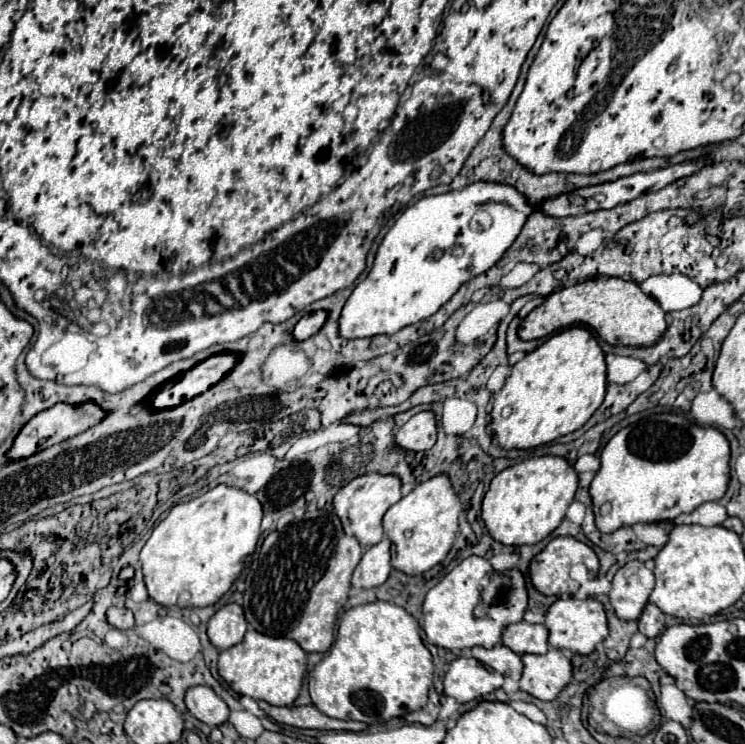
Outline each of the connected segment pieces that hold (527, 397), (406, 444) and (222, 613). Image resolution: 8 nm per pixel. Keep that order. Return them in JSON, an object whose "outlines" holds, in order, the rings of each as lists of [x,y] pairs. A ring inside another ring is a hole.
{"outlines":[[[[585,327],[553,333],[541,347],[511,367],[505,387],[493,395],[491,427],[503,449],[531,449],[573,433],[597,411],[607,389],[607,363]]],[[[433,411],[413,415],[395,435],[395,443],[409,451],[427,451],[437,441],[437,421]]],[[[237,603],[223,605],[209,619],[209,625],[207,625],[209,641],[221,651],[237,645],[243,639],[245,631],[247,631],[247,621],[243,617],[241,605],[237,605]]]]}

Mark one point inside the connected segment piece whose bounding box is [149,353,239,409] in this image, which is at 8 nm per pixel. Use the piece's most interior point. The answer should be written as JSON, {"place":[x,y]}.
{"place":[197,380]}

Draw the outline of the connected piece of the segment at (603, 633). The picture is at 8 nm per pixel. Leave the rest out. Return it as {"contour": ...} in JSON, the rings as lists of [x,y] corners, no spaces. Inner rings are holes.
{"contour":[[[557,599],[545,615],[545,627],[549,629],[549,645],[557,647],[557,649],[567,649],[573,653],[581,653],[587,655],[591,653],[597,643],[601,643],[607,635],[609,635],[609,627],[607,627],[607,615],[603,609],[603,603],[595,601],[595,599]]]}

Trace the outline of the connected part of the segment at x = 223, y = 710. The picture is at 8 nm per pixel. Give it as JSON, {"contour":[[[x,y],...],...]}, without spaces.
{"contour":[[[205,685],[191,687],[185,695],[185,705],[199,721],[207,725],[221,725],[229,715],[229,707],[225,705],[225,701]]]}

